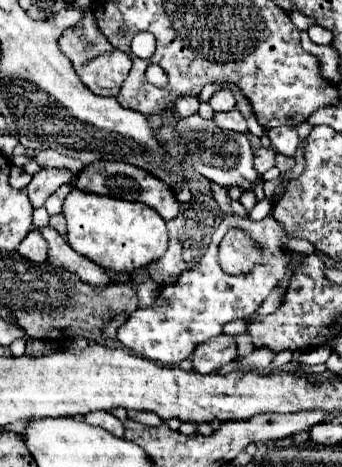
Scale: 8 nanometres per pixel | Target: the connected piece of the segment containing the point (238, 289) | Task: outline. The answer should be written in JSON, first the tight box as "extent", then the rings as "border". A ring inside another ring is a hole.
{"extent":[118,216,300,364],"border":[[[224,216],[220,226],[214,230],[208,252],[202,256],[198,266],[182,274],[176,286],[164,286],[150,308],[132,312],[128,322],[118,328],[118,342],[134,354],[154,362],[160,360],[162,364],[174,364],[188,360],[196,346],[220,334],[226,322],[250,318],[266,300],[270,290],[284,280],[286,268],[296,268],[300,264],[300,254],[292,258],[292,252],[286,252],[282,248],[284,238],[284,228],[272,216],[266,216],[260,222],[252,222],[250,218]],[[230,228],[242,228],[258,244],[258,248],[262,248],[264,260],[254,266],[248,274],[232,276],[226,274],[218,264],[218,246]]]}

